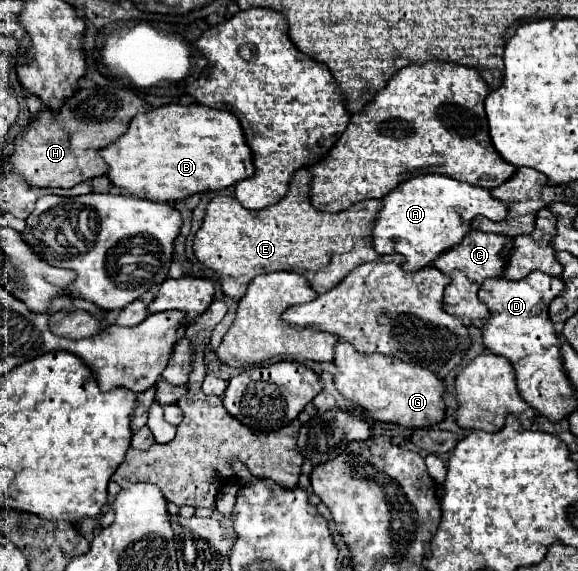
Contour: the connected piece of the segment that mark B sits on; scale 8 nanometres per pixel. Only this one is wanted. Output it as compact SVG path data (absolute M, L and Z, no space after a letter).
M166 104L136 114L128 132L100 148L98 154L110 166L106 176L116 188L154 202L176 202L196 192L222 190L250 178L254 172L252 154L238 118L202 104Z

